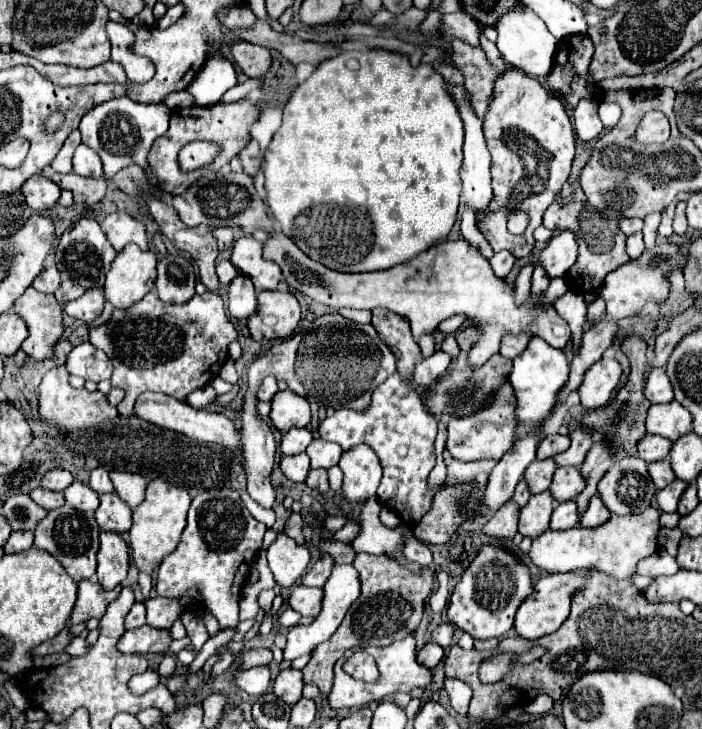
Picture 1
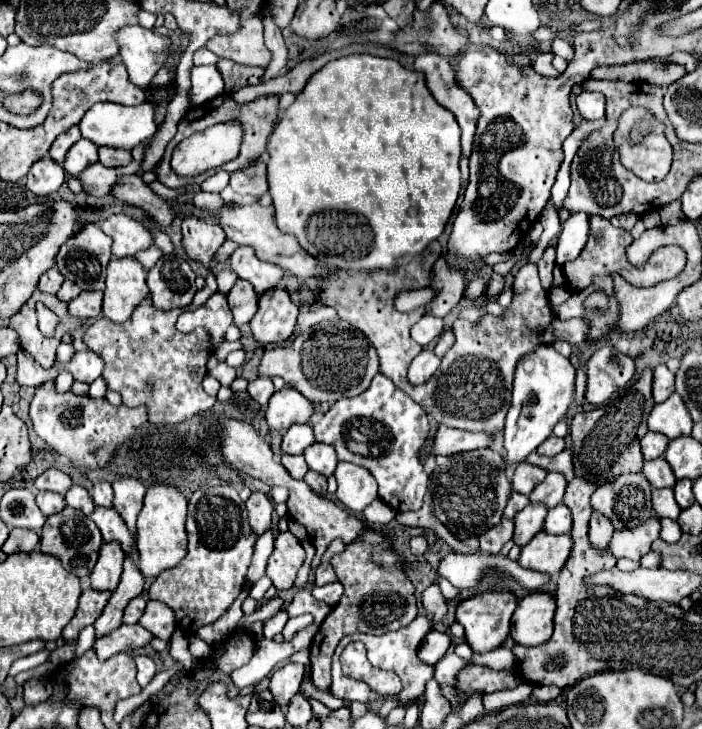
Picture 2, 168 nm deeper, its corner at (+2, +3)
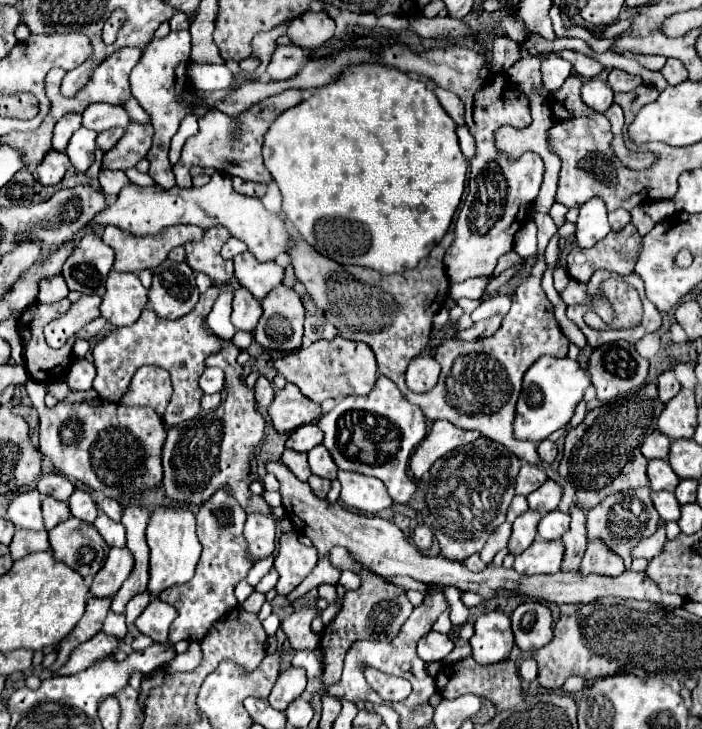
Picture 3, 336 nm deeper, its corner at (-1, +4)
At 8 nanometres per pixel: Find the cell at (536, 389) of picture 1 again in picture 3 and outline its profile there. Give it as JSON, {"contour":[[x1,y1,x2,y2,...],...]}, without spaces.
{"contour":[[541,357,531,365,531,369,523,377,523,391,517,401,517,417,515,417,515,437,527,441,543,441,553,431,565,427,575,413,575,407,583,399,585,389,591,385,585,371,577,361,565,357]]}

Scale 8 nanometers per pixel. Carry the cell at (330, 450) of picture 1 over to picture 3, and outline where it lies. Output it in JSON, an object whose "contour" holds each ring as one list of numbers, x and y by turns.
{"contour":[[317,445,315,449,309,451,309,465,311,465,311,473,331,481,337,479,337,465,335,461,331,461,331,455,323,445]]}

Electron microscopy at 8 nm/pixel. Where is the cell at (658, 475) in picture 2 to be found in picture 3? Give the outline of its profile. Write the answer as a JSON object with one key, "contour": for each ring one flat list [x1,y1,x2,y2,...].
{"contour":[[651,459,647,465,647,477,653,491,675,491,679,485,679,477,665,459]]}

